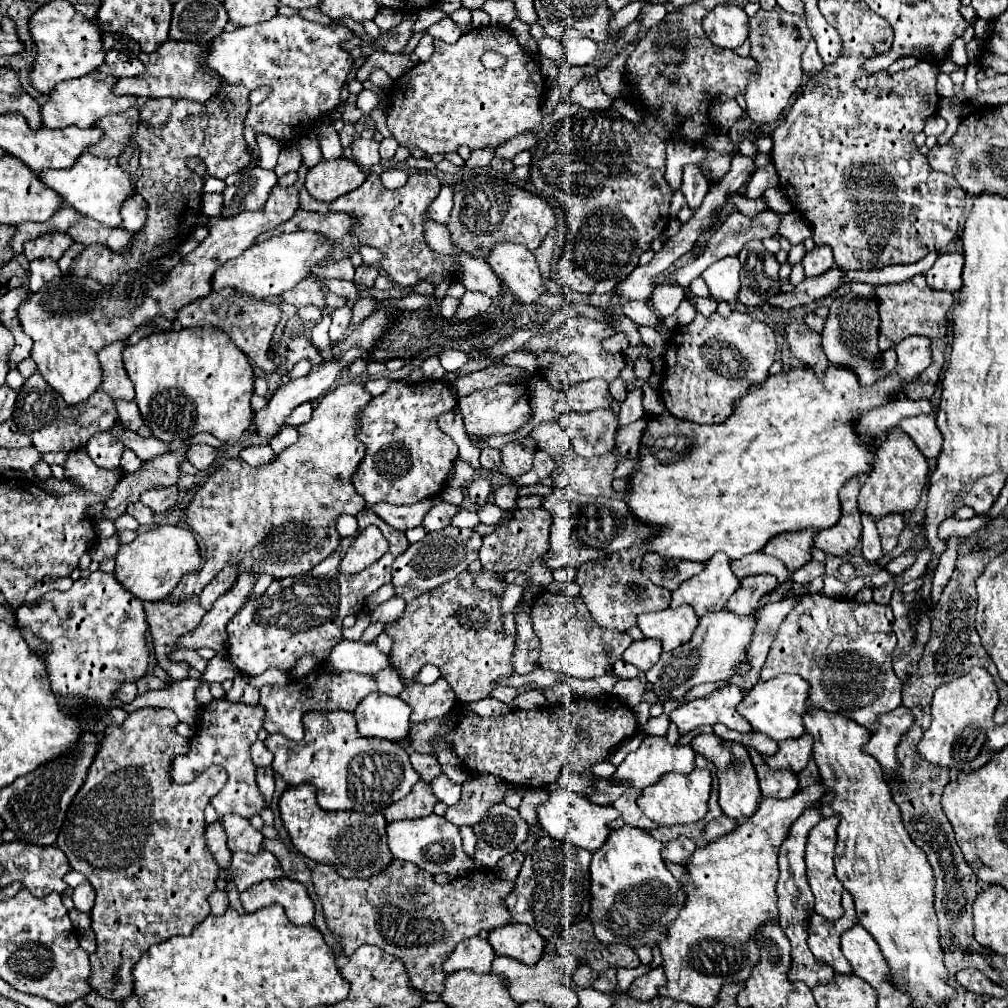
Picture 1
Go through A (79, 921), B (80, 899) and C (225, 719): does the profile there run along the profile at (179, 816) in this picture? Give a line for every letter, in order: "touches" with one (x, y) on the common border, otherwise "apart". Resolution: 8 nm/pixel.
A: touches (91, 921)
B: touches (95, 895)
C: touches (199, 774)

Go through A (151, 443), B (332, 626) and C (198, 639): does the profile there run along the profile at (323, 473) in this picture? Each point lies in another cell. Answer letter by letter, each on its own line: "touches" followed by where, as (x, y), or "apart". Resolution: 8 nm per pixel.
A: apart
B: touches (305, 572)
C: touches (251, 570)

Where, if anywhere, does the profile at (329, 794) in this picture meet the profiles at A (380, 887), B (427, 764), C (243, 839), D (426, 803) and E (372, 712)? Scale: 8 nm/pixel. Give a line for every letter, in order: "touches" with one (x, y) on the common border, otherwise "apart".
A: apart
B: touches (412, 765)
C: apart
D: touches (403, 796)
E: touches (367, 736)

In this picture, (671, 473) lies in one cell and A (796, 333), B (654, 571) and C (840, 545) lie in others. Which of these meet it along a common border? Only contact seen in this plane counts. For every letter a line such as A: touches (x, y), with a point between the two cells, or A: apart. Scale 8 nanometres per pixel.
A: touches (814, 369)
B: touches (674, 557)
C: touches (840, 504)

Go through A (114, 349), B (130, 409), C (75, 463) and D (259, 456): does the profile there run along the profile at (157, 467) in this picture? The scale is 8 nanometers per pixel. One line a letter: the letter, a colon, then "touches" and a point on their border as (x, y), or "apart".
A: apart
B: apart
C: touches (115, 486)
D: apart

